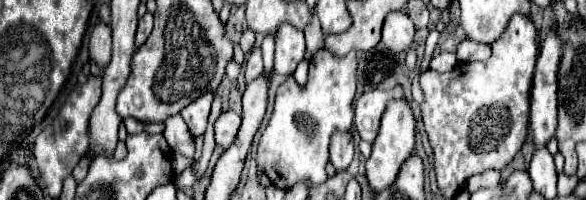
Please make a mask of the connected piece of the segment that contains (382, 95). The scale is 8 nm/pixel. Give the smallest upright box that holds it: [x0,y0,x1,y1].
[355,87,404,141]

